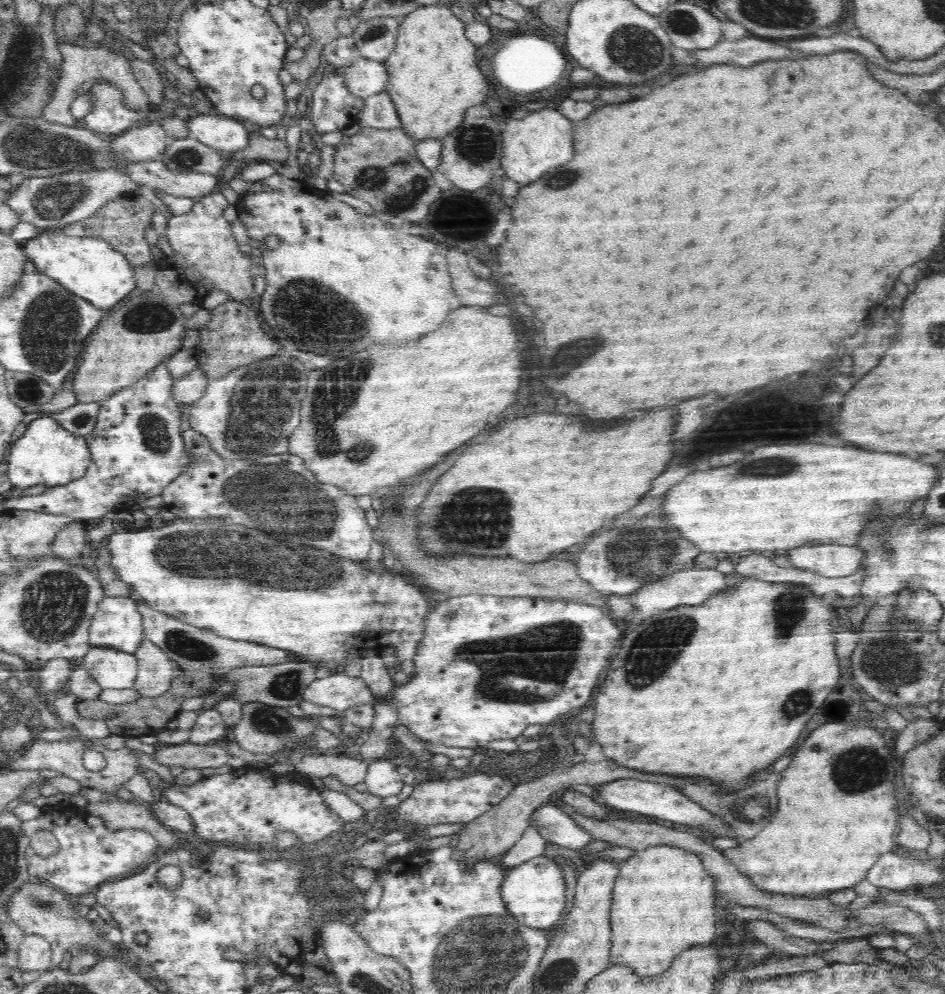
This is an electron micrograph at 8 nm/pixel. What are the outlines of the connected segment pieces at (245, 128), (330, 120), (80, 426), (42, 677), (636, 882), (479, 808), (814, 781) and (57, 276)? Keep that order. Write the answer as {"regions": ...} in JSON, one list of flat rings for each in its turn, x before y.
{"regions":[[[210,112,190,113,185,119,190,136,225,154,248,146,249,126,234,118]],[[330,73,327,78,322,78,311,87,309,114,318,135,335,131,341,132,344,128,359,124,358,114,363,106,364,99,352,95,348,91,342,75,338,75,338,73]],[[79,403,66,410,54,412,50,416,69,433,85,437,94,430,99,410,100,403]],[[65,658,48,659,35,672,32,684,42,692,56,691,67,686,74,662]],[[661,845,650,847,620,862,618,878,612,890,612,908,610,908,610,926,612,965,627,966,636,976,660,975,670,968,672,958,692,946,706,946,713,943,714,924,714,882,706,873,704,864,696,854,681,848]],[[476,773,456,778,456,780,452,780,452,778,454,777,451,774,448,780,438,778,438,780,415,783,412,794,397,806,394,816,413,825,466,825,500,804,518,784,514,777,506,774]],[[826,722,814,729,808,738,799,746,796,756,792,758,792,766,788,770,782,772,782,778,778,780,776,786,776,794,779,798,779,806,774,814,770,824,764,827,764,830,754,836,754,838,741,840,741,845,734,848,722,849,721,853,734,864,742,875,748,877,752,884,770,894,784,894,787,896,804,896,808,898,820,898,822,894,834,892,834,890,846,889,854,887,858,882,864,880,867,873,874,867,874,863,880,858,880,855,891,852,895,843,895,836,900,824,900,816,898,816,895,808,898,808,896,800,897,793,894,782,899,782,898,770,902,768,902,764,896,760,893,750,886,746,884,738,876,729,868,727,861,723,861,726,853,724,846,725,842,722]],[[51,229,39,232,34,238,23,243,27,259,30,259,40,273,58,281,72,292,108,311,124,300,134,288,136,279,128,259,98,237,71,237,62,230]]]}

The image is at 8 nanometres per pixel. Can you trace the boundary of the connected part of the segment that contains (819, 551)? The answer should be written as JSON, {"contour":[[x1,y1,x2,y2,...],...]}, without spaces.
{"contour":[[818,544,800,546,788,552,790,562,802,570,812,570,826,578,840,578,855,573,862,564,864,552,856,546,838,544]]}

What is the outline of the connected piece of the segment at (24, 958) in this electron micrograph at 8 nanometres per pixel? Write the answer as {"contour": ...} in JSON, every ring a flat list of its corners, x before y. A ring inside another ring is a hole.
{"contour":[[39,934,24,935,18,950,18,970,44,971,53,958,51,945]]}

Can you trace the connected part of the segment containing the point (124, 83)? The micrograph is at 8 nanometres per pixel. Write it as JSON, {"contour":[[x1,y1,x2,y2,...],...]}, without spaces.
{"contour":[[71,43,58,44,58,50,63,58,59,79,57,80,52,100,43,108,43,113,41,114,41,117,47,122,71,127,81,124,70,113,70,104,78,97,76,89,82,83,98,78,106,79,107,82,118,85,121,88,120,91,124,93,124,105,128,105,128,107,136,109,136,111,150,112,156,108,151,102,150,93,144,91,139,85,139,81,132,72,132,67,130,67,130,60,123,55,123,52,115,51,112,46,107,45,90,48,72,45]]}

